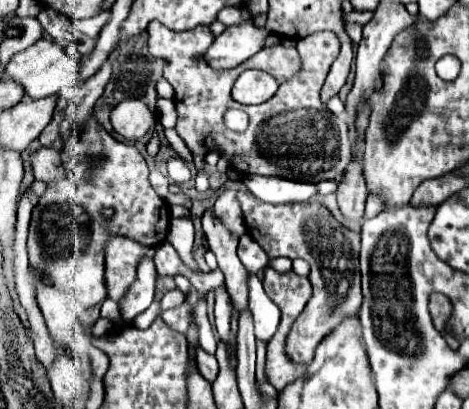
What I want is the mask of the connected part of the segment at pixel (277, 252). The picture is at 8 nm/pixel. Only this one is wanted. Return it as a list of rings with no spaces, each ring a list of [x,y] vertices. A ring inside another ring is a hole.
[[[237,192],[237,200],[241,204],[243,210],[243,218],[245,218],[245,226],[249,230],[249,236],[267,252],[269,262],[279,258],[279,256],[297,256],[303,258],[311,264],[311,280],[313,280],[313,298],[307,304],[307,310],[303,310],[303,314],[299,316],[299,320],[295,322],[295,326],[291,328],[291,334],[287,336],[287,354],[293,362],[301,362],[301,364],[311,364],[313,356],[315,356],[315,348],[319,346],[319,342],[331,334],[345,318],[351,318],[359,312],[361,306],[361,274],[359,274],[359,234],[351,232],[351,230],[343,230],[339,226],[339,234],[333,230],[325,230],[323,218],[327,218],[327,210],[319,204],[265,204],[259,198],[255,198],[249,192]]]

